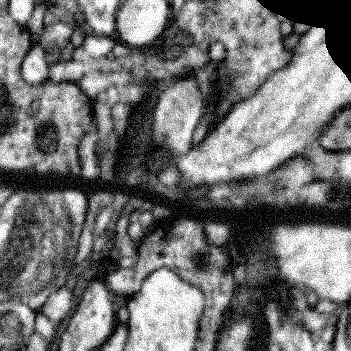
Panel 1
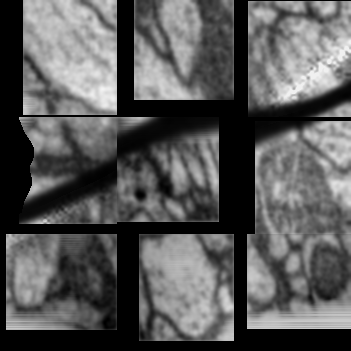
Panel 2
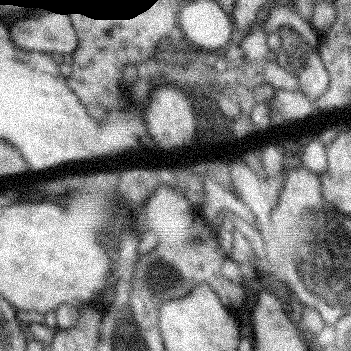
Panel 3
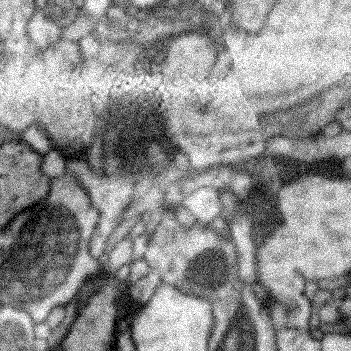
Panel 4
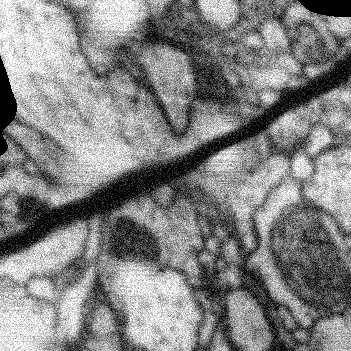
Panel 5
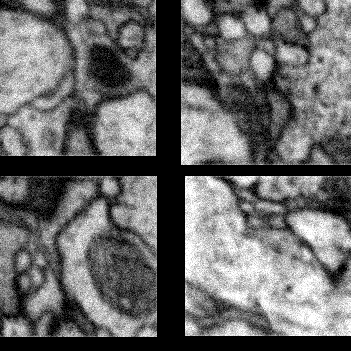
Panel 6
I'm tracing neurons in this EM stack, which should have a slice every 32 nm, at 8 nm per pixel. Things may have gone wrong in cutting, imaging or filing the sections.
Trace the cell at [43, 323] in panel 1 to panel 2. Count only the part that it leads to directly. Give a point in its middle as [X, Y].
[292, 264]

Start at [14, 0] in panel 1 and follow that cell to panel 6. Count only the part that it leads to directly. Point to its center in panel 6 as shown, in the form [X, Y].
[311, 4]

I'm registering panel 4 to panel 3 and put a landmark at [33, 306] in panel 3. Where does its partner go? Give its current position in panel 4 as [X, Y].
[328, 273]

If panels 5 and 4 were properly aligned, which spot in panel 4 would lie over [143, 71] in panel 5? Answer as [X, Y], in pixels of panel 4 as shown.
[218, 57]

